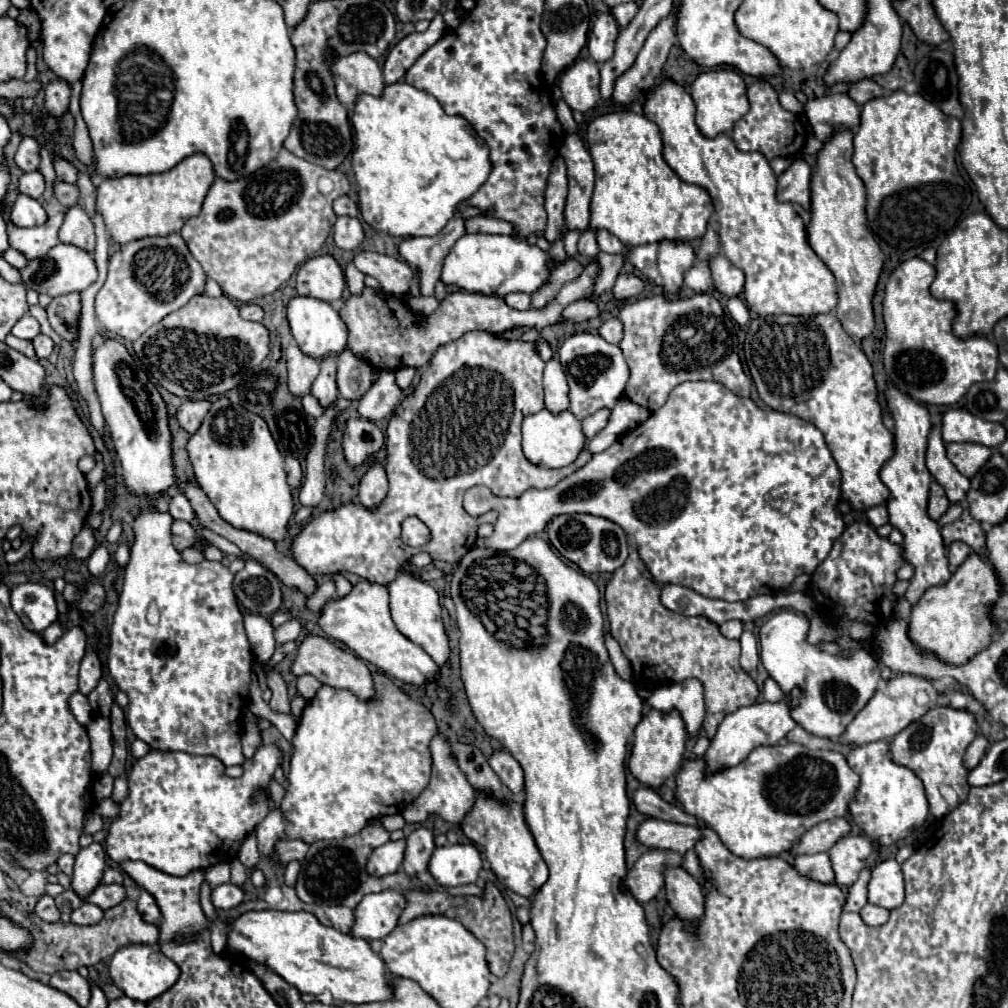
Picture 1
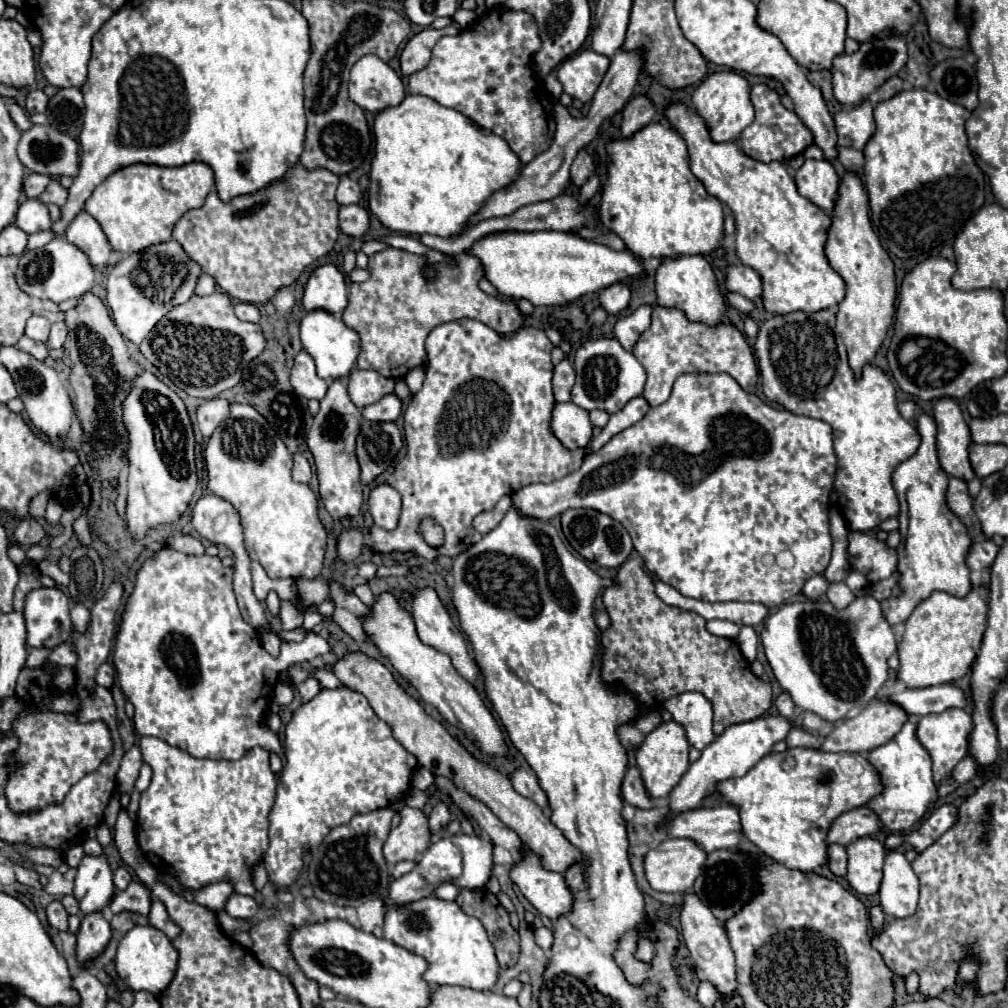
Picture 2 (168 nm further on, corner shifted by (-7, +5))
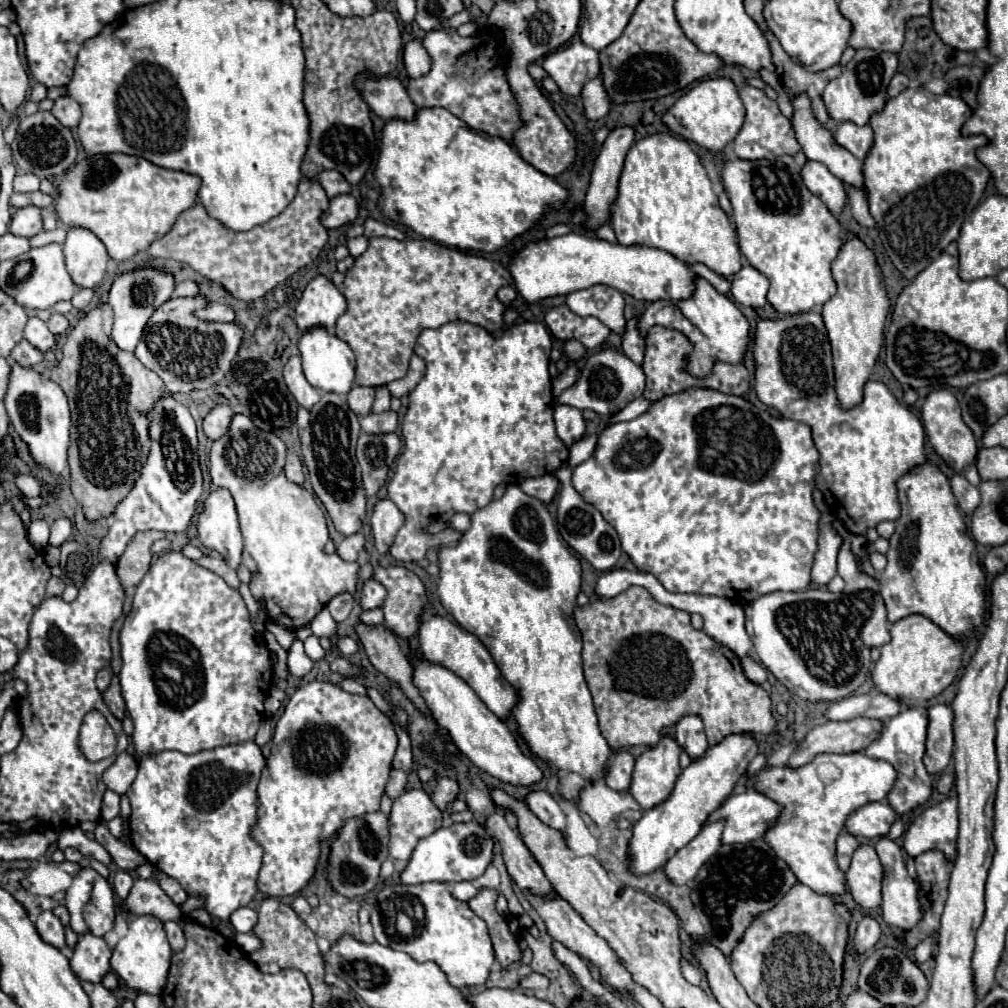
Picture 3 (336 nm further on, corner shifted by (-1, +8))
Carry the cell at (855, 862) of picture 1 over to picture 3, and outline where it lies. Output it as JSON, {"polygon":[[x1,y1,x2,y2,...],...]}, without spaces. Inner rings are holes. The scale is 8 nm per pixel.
{"polygon":[[860,845,852,857,852,865,846,873,846,881,854,901,864,909,876,909,882,905,882,877,884,867,872,845]]}

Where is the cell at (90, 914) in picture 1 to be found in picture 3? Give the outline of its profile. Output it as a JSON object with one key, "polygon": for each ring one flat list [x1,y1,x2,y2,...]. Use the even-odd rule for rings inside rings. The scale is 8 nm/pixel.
{"polygon":[[86,933,78,939,70,965,80,979,100,983,104,975,110,973,110,957,112,951,106,941,102,937]]}

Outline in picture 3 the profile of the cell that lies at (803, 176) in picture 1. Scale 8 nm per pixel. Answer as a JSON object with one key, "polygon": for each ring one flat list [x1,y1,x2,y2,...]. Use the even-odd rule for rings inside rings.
{"polygon":[[808,161,802,167,802,177,804,185,828,205,832,215,838,217,846,205,846,191,842,181,836,175,832,175,826,165,816,161]]}

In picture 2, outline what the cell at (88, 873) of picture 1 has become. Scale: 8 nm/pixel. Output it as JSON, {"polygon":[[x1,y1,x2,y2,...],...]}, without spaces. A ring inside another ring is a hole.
{"polygon":[[86,854,78,866,74,880,74,896,80,902,82,914,102,910,110,902,112,894,114,882,108,858,104,854,100,856]]}

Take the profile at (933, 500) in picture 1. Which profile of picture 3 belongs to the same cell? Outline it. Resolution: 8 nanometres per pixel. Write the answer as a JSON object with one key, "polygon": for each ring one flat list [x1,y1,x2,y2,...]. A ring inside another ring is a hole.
{"polygon":[[954,475,950,479,950,485,952,485,952,493,958,501,958,507,964,511,964,513,972,513,978,505,980,505,980,493,978,493,978,487,970,485,966,481,966,477,962,475]]}

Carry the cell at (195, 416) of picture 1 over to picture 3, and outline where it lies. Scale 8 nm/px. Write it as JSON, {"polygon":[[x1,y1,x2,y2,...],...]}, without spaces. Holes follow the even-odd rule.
{"polygon":[[216,405,210,415,204,419,204,433,216,441,218,437,222,437,222,433,230,431,230,421,234,417,234,411,228,405]]}

